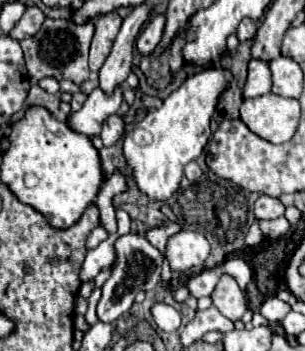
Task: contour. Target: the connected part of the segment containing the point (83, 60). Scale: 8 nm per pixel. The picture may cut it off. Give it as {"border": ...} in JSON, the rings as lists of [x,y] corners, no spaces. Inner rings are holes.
{"border":[[[45,18],[41,30],[33,38],[21,40],[29,76],[33,80],[41,80],[41,72],[47,72],[45,76],[53,76],[57,80],[67,78],[67,80],[73,80],[75,84],[81,84],[83,80],[87,80],[89,78],[87,54],[89,54],[93,32],[95,32],[93,20],[87,20],[85,24],[75,24],[71,18],[65,18],[65,20]]]}

